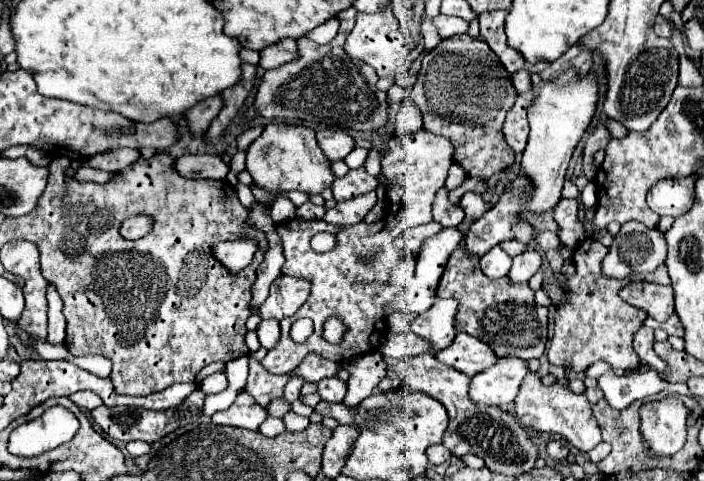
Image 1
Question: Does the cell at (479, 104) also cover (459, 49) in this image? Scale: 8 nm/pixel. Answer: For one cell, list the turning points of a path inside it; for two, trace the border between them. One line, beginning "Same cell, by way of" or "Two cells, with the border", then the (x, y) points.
Same cell, by way of (489, 88)

